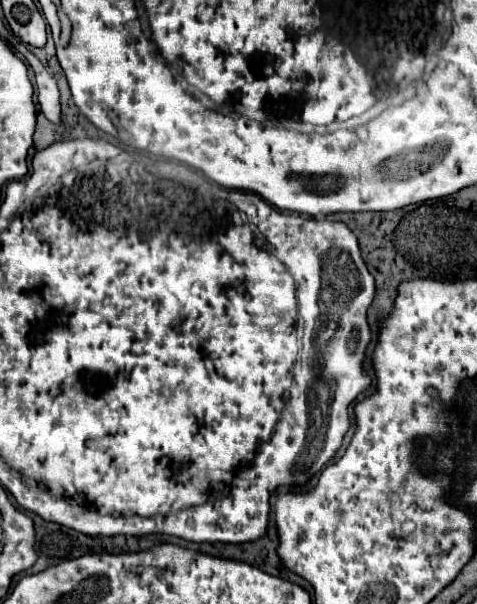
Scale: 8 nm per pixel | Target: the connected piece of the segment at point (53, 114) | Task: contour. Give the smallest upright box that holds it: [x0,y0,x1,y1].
[17,41,61,125]

